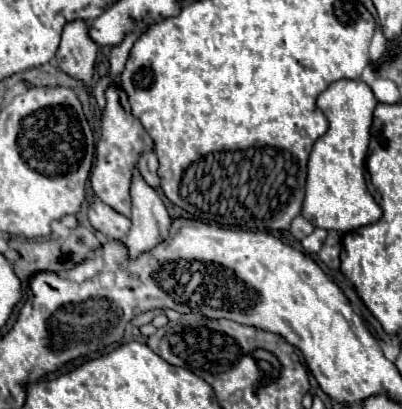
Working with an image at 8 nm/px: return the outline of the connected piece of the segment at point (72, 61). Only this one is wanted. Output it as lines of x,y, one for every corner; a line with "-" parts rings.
84,21
66,23
62,33
62,43
56,53
56,63
66,75
80,81
86,93
92,93
96,53
98,47
88,37
88,25

